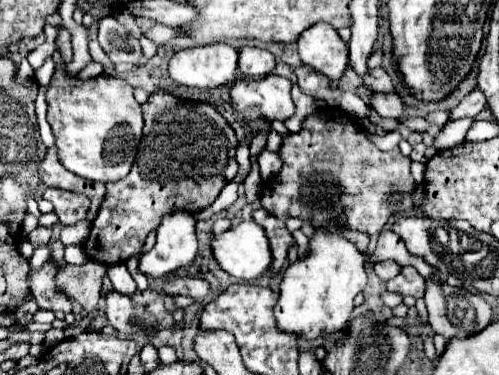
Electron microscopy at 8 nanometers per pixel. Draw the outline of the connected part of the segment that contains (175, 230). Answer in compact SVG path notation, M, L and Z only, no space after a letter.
M166 214L156 230L156 246L140 258L140 272L164 278L180 266L192 264L198 254L196 220L192 214Z

